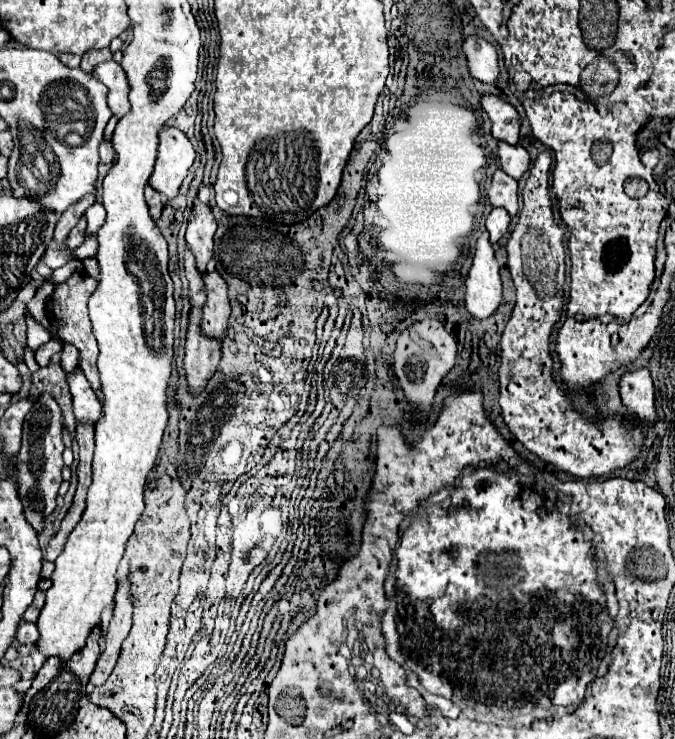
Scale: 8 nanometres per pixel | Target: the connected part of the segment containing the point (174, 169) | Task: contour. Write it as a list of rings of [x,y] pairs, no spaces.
[[[164,128],[160,132],[158,160],[148,184],[166,198],[174,198],[194,162],[194,156],[192,142],[184,132],[178,128]]]

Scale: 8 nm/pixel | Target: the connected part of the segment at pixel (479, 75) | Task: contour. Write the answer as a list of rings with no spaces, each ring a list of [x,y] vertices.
[[[468,36],[464,40],[464,54],[468,58],[468,68],[470,74],[476,80],[482,82],[496,82],[500,76],[500,68],[498,68],[498,54],[496,48],[486,42],[484,38],[476,38],[476,36]]]

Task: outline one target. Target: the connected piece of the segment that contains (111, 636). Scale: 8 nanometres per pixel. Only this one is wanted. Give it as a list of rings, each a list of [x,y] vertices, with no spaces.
[[[126,582],[122,588],[118,588],[118,594],[114,596],[114,616],[112,622],[106,630],[104,636],[104,648],[100,654],[100,660],[90,676],[90,684],[92,686],[100,686],[108,680],[108,676],[112,674],[118,654],[120,654],[120,644],[124,642],[124,638],[130,632],[132,626],[132,600],[130,600],[130,592],[128,592],[130,584]]]

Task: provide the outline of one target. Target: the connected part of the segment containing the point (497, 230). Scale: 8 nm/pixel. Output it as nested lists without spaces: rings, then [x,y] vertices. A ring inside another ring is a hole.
[[[494,208],[486,218],[486,230],[490,232],[490,244],[496,244],[510,226],[510,216],[504,208]]]

